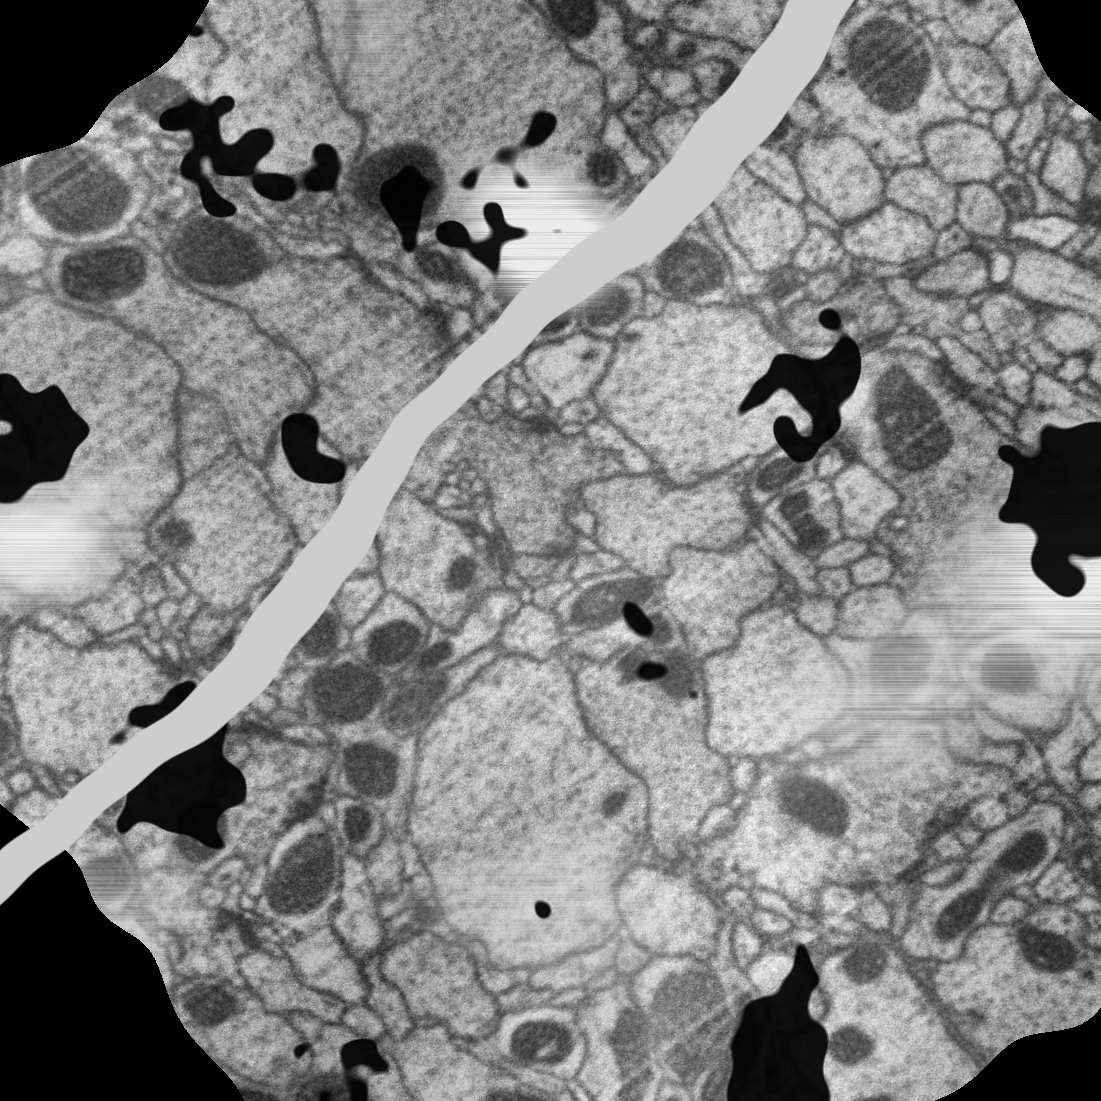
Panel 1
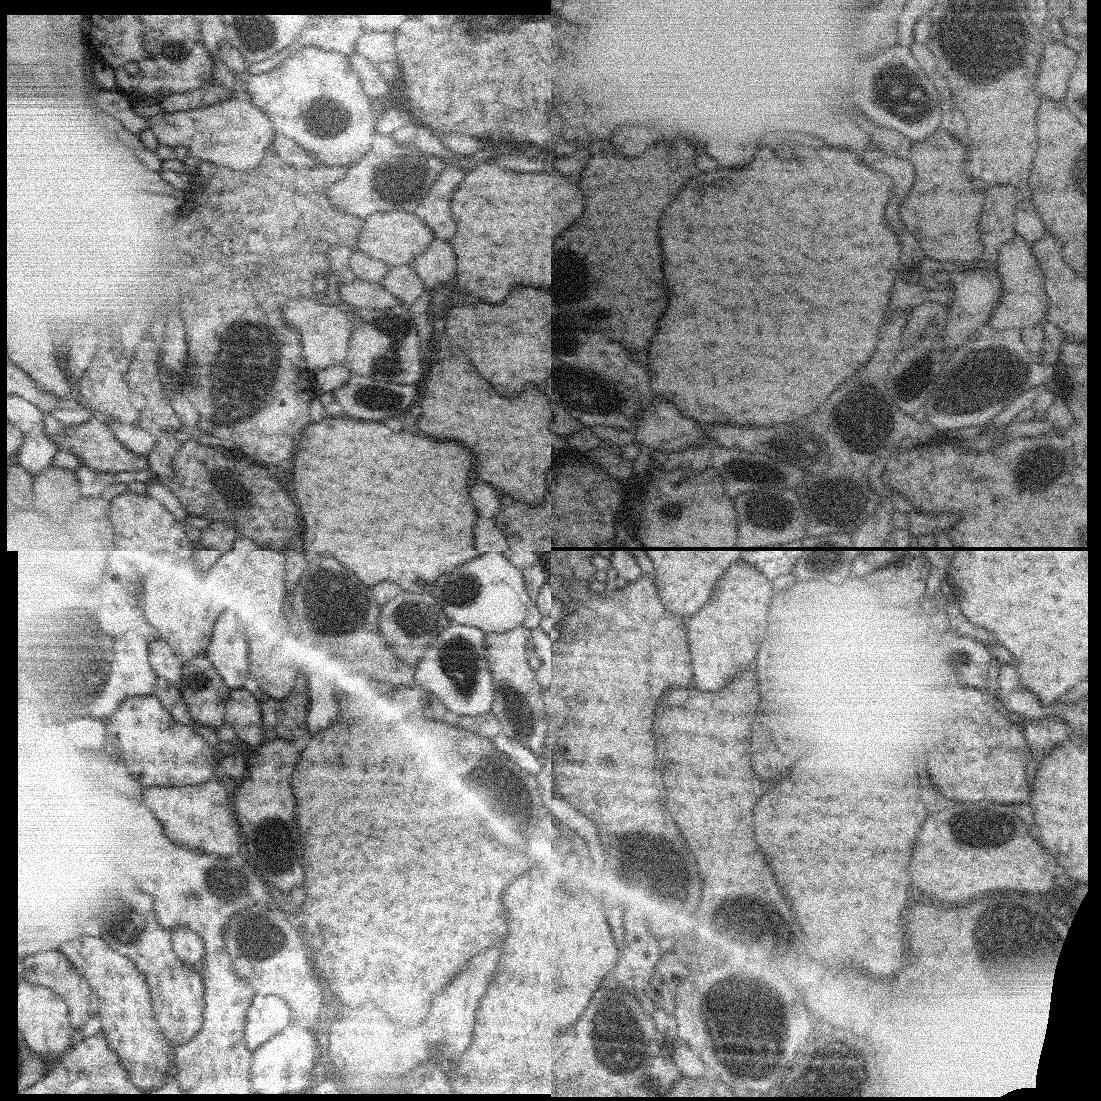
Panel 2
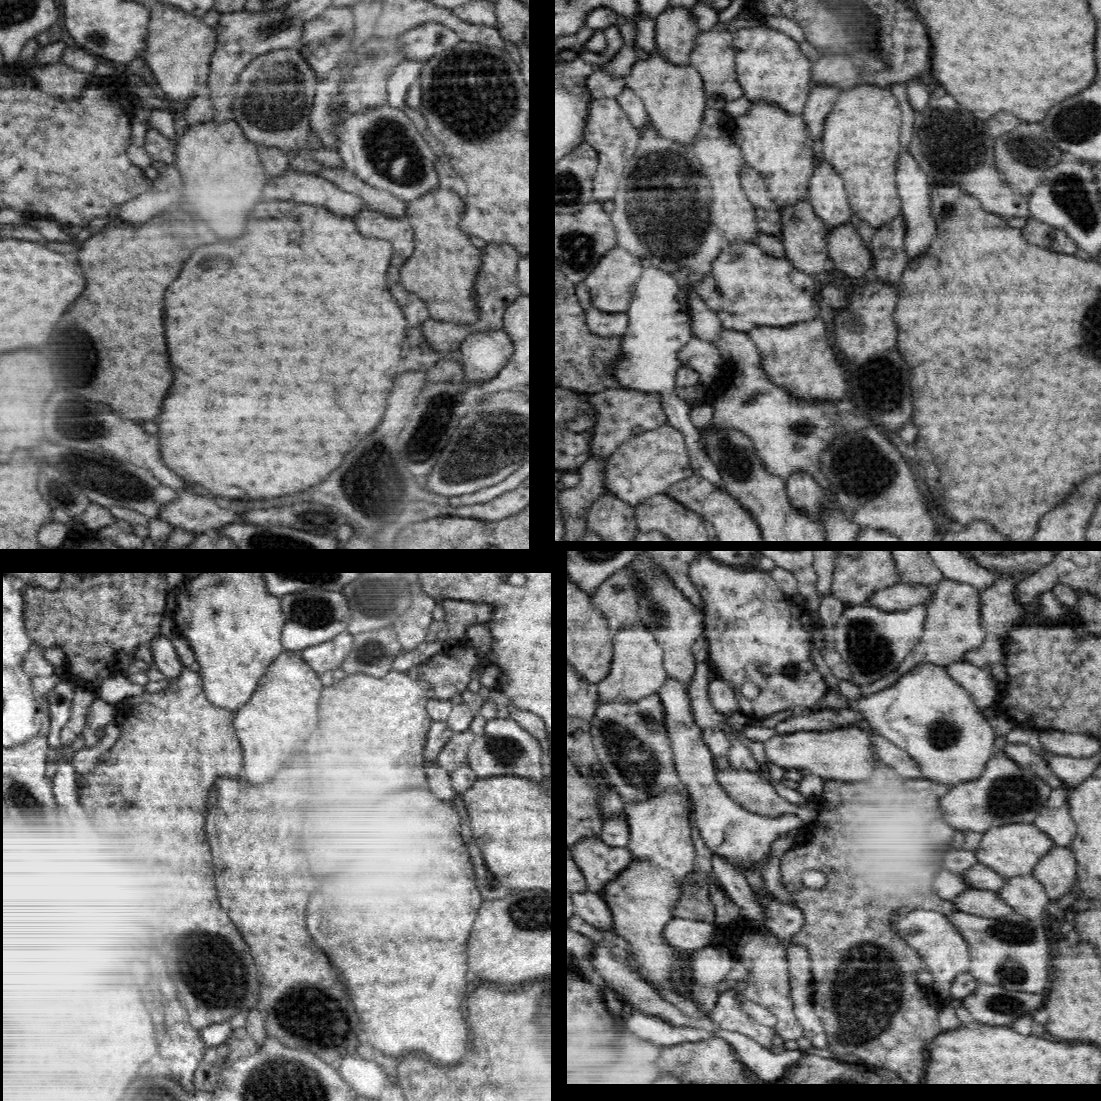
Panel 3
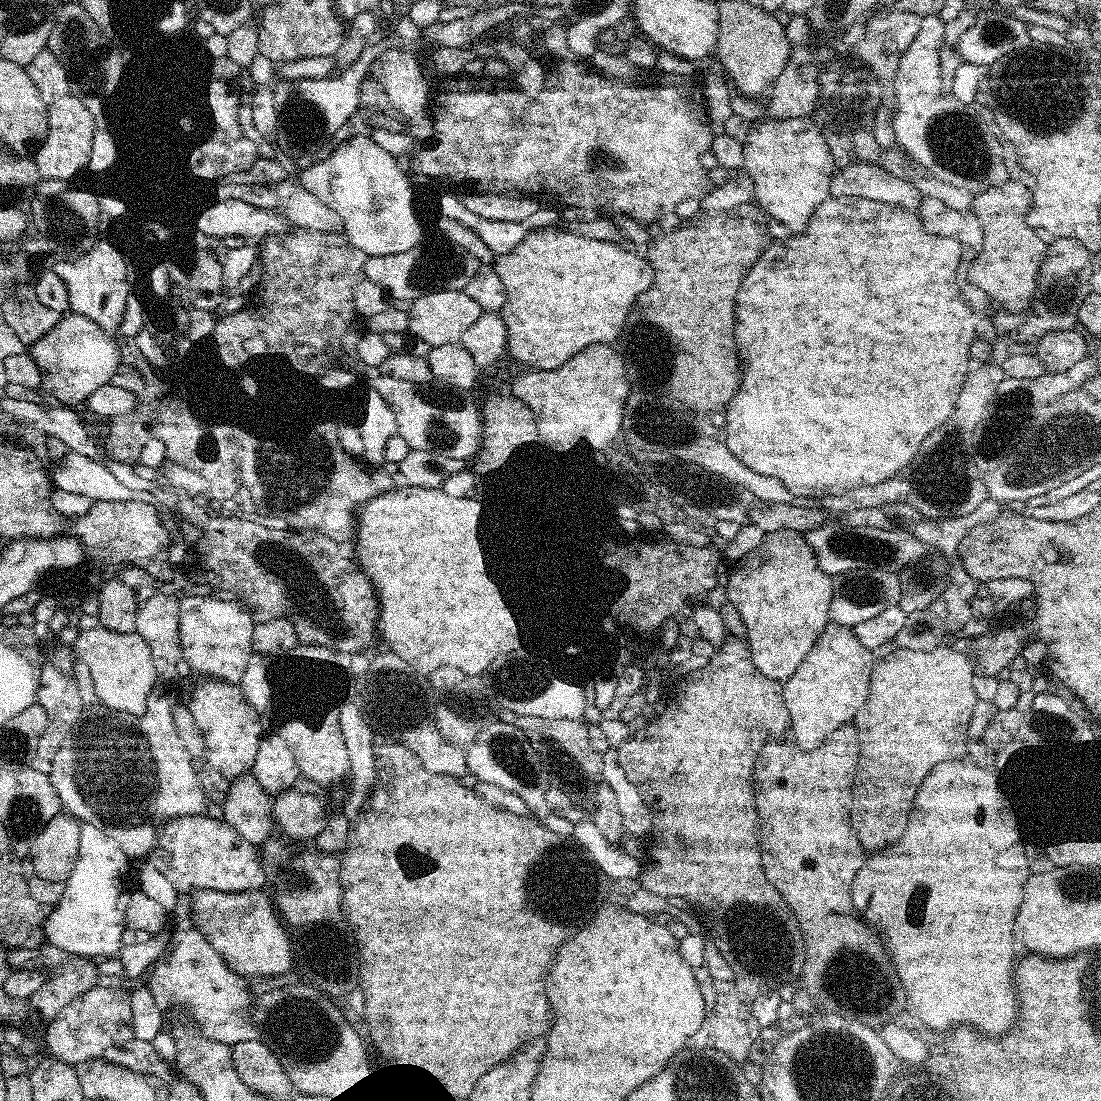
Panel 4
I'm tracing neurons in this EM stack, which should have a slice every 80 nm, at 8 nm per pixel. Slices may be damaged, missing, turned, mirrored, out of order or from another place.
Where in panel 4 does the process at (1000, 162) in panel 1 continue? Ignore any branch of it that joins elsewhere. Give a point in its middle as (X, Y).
(123, 671)

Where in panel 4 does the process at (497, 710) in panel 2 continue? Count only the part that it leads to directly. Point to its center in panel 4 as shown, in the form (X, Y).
(564, 749)

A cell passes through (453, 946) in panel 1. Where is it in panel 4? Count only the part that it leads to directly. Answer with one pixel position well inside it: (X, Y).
(1012, 251)

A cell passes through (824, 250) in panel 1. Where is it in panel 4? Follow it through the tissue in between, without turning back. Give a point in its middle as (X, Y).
(257, 686)

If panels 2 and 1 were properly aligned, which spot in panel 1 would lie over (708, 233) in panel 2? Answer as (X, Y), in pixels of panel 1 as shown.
(604, 808)

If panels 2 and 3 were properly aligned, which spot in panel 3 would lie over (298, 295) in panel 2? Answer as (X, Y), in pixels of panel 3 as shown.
(924, 909)

